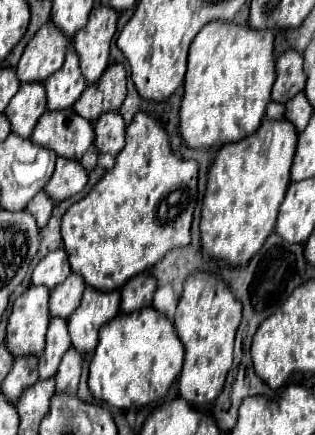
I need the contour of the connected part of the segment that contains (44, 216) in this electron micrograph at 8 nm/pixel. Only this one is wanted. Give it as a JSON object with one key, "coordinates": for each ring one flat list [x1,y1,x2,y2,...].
{"coordinates":[[41,191,39,195,35,195,35,197,31,199,31,203,25,207,25,211,29,211,29,213,35,217,35,221,39,223,39,227,43,229,43,227,47,225,49,217,51,217,53,207,55,207,53,201,51,201,47,195,43,195,43,191]]}

